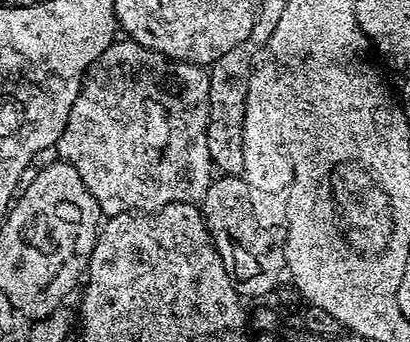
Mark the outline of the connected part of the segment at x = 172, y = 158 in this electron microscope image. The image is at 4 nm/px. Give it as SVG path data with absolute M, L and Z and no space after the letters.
M125 37L120 41L114 41L104 53L89 66L89 70L85 72L79 93L75 97L75 101L71 105L71 113L65 122L63 133L59 137L55 148L56 154L61 155L60 158L66 163L70 163L75 169L75 173L79 173L79 177L83 177L83 185L87 185L87 189L91 193L91 197L95 197L95 201L99 205L102 216L122 215L128 211L155 211L163 205L171 205L172 203L197 203L204 197L209 188L209 184L215 178L215 168L211 161L211 153L207 153L207 125L209 124L209 91L113 91L113 79L121 77L121 67L127 65L127 69L131 69L129 65L133 65L135 69L135 59L133 53L137 53L135 43L132 39Z

